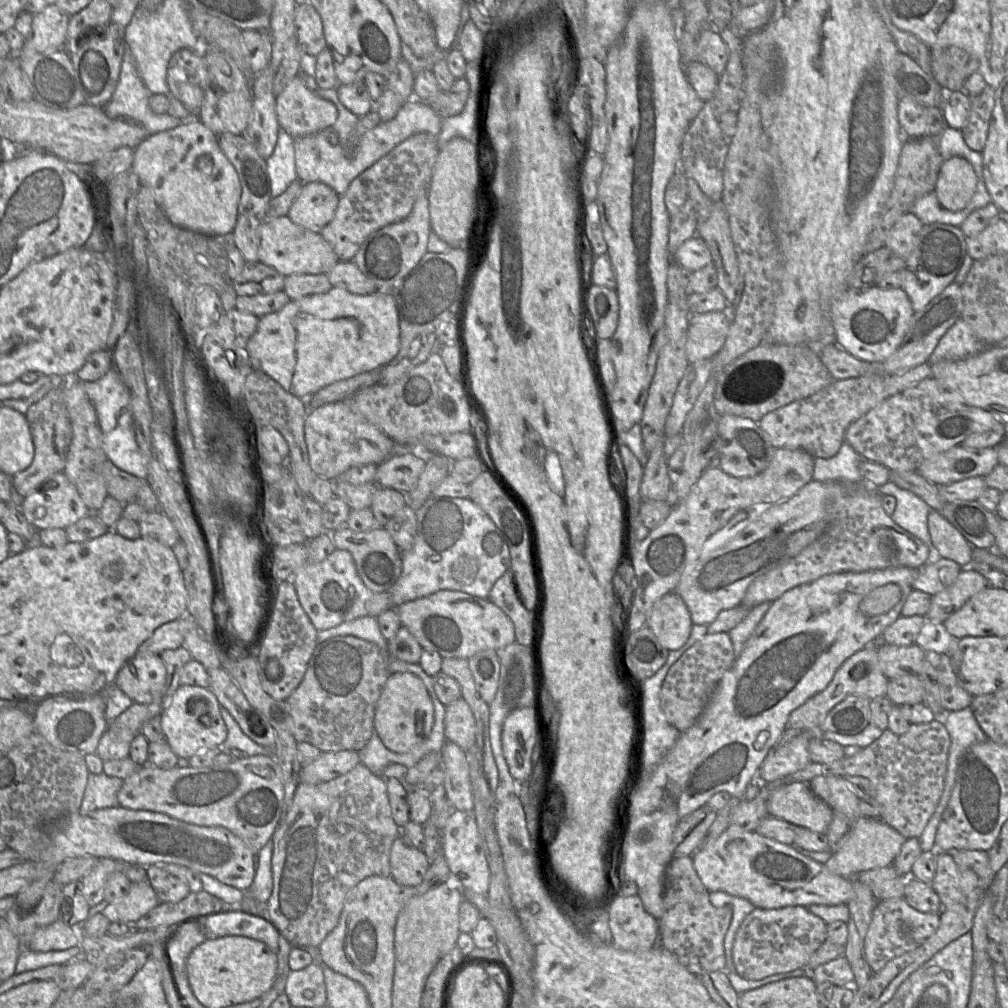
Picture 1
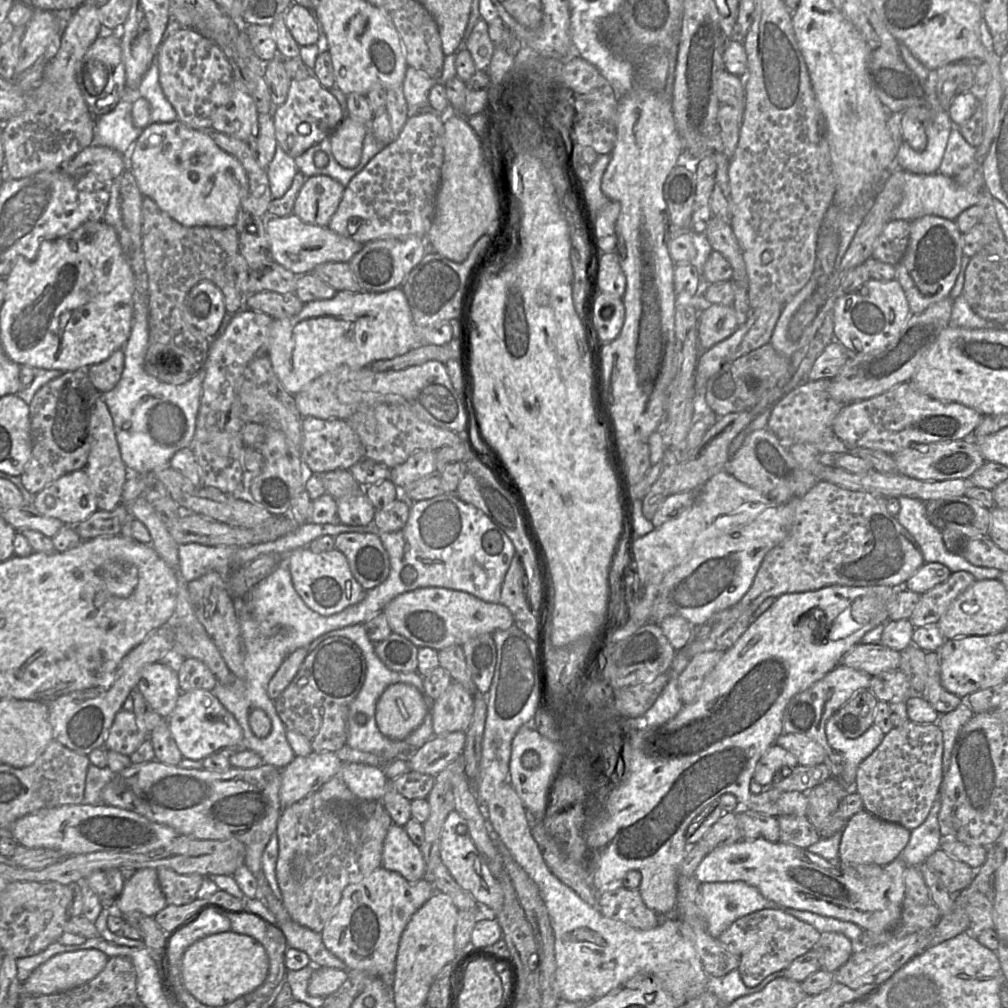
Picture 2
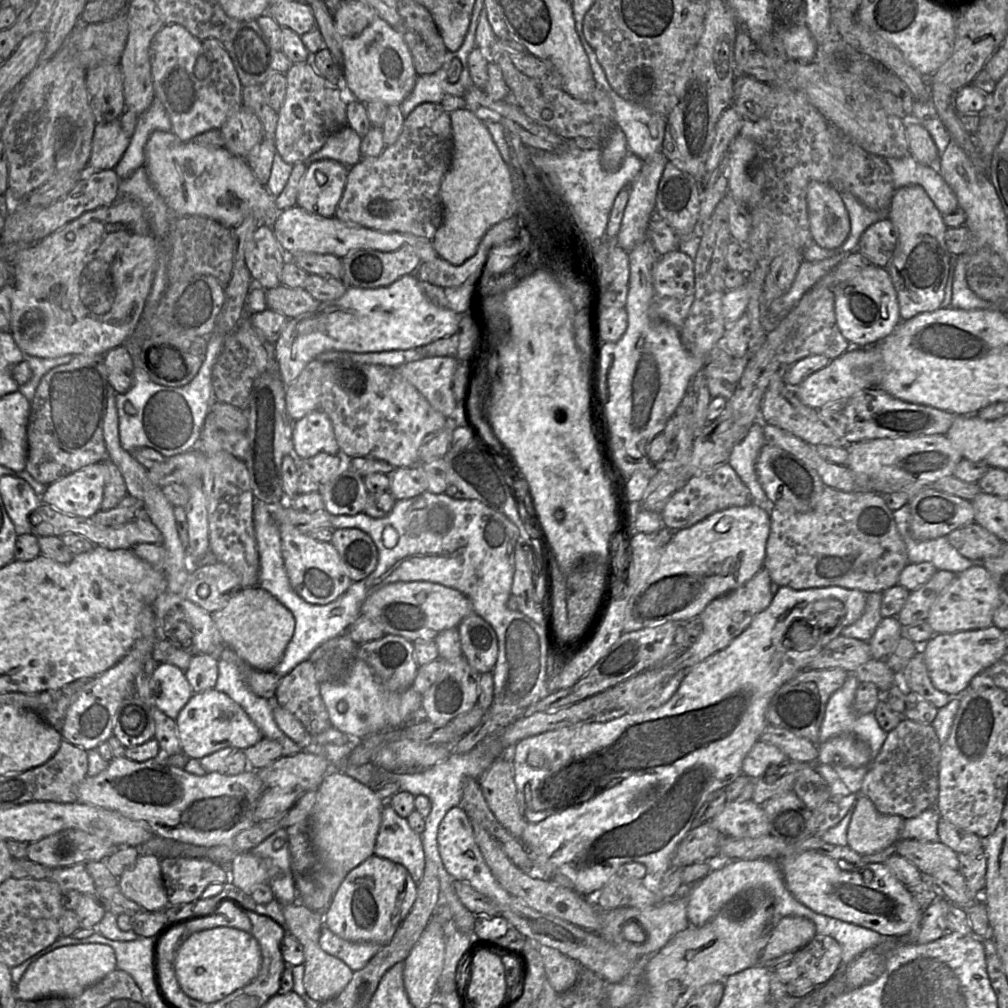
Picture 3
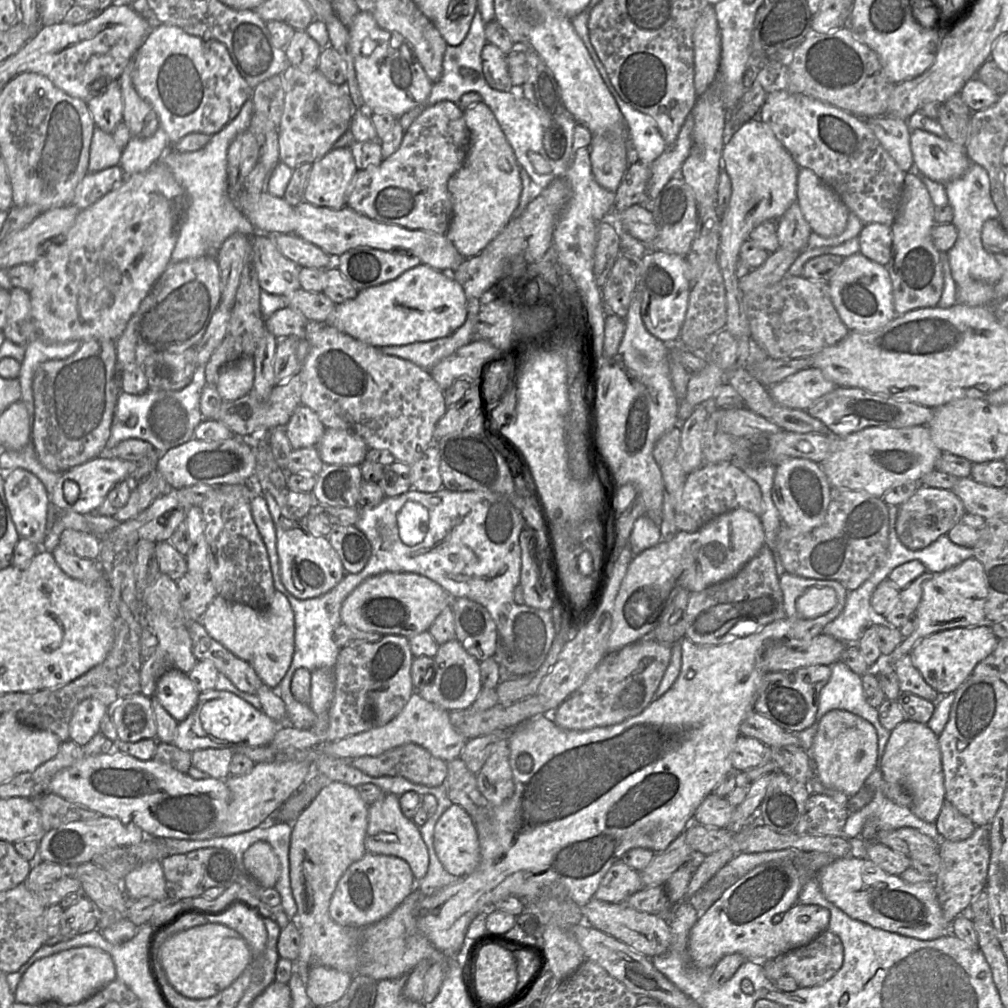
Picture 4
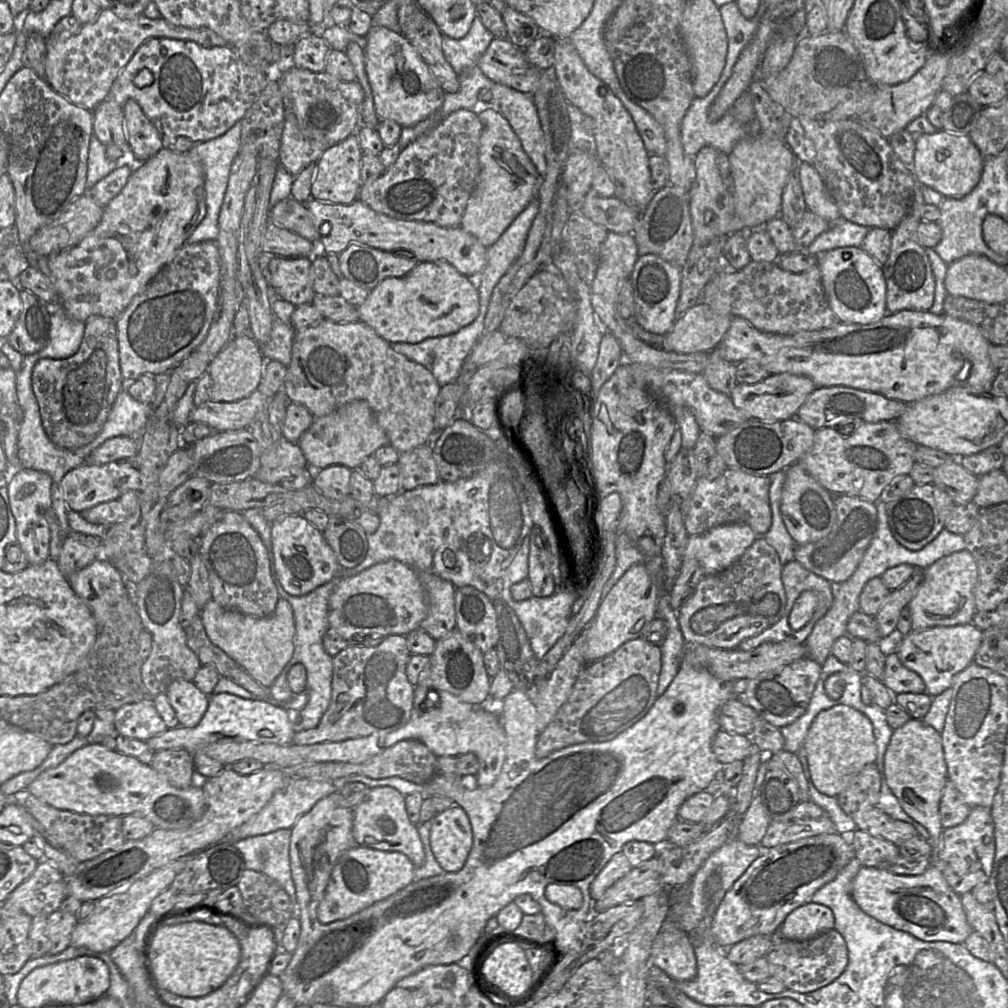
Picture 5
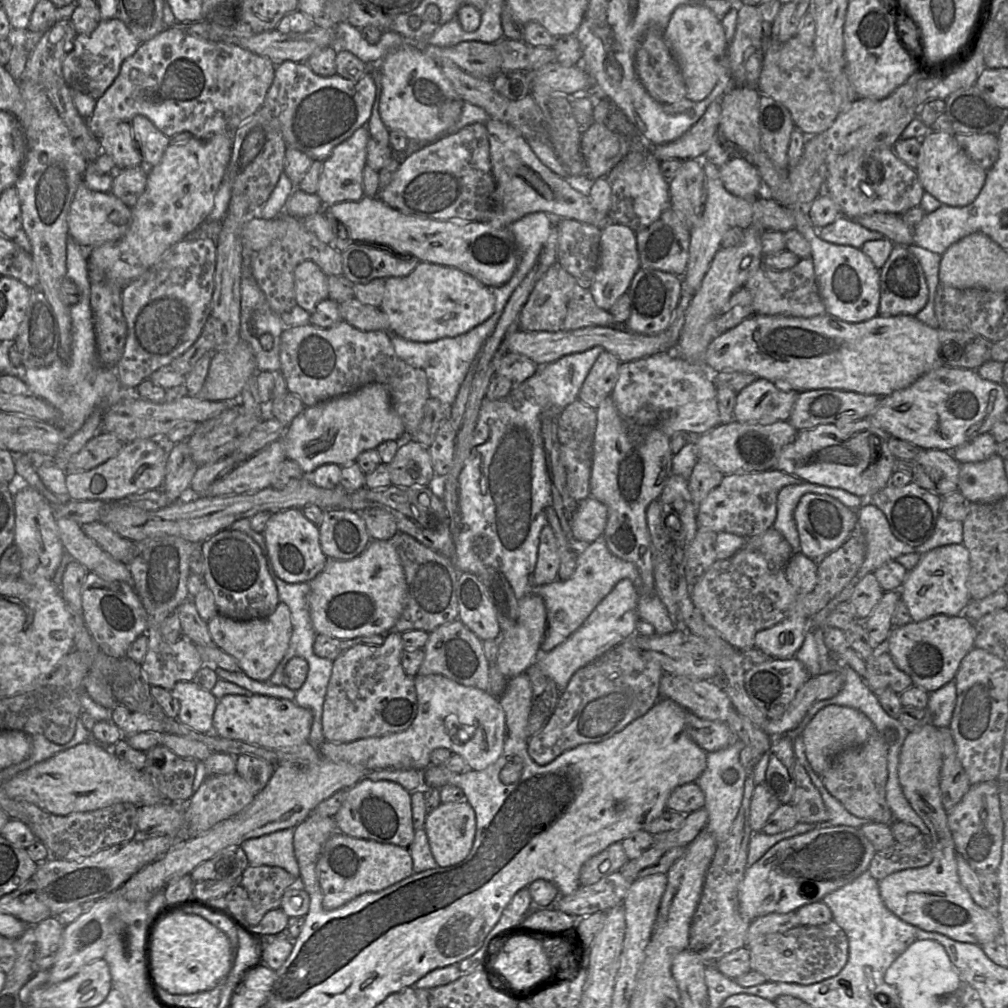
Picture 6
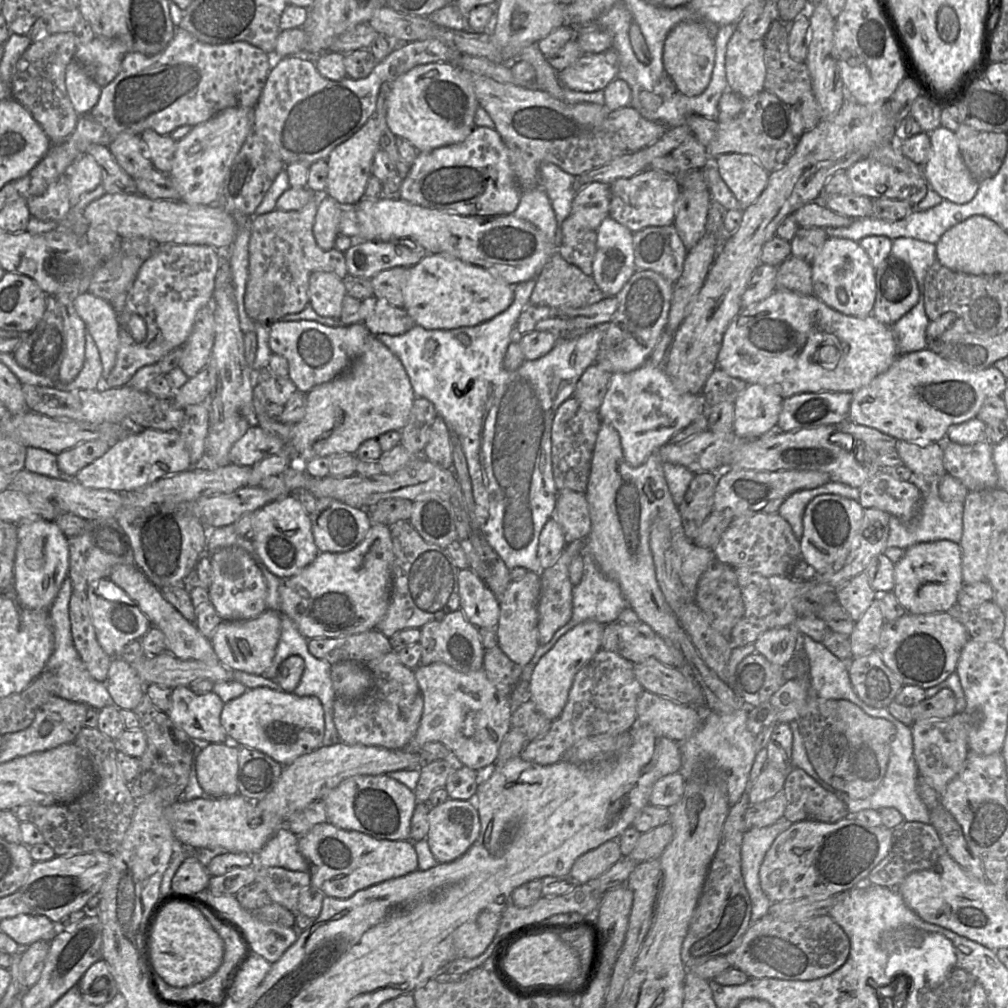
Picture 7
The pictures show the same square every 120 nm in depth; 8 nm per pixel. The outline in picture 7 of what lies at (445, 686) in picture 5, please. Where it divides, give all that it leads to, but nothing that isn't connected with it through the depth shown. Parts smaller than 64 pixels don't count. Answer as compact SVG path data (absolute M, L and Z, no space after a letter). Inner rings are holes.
M461 609L447 613L439 620L426 623L420 628L420 633L419 643L422 648L420 664L442 662L463 673L483 669L485 649L479 629L467 620Z

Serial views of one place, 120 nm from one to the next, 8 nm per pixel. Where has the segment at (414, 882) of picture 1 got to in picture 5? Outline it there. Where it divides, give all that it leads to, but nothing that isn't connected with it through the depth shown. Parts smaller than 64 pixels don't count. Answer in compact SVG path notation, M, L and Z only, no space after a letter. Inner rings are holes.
M393 787L369 788L366 796L353 808L352 835L357 845L405 854L415 868L425 863L424 846L418 834L417 825L408 818L405 795Z

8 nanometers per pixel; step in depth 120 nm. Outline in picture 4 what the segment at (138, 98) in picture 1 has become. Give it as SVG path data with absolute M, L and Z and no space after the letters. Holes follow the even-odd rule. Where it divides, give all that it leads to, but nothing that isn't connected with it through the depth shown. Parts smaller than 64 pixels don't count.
M95 126L90 145L88 172L96 173L119 165L122 151L111 133Z

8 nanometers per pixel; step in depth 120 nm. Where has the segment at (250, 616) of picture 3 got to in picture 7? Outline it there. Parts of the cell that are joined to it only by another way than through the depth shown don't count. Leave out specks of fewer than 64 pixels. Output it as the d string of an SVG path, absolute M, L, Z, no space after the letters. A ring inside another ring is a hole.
M266 610L259 616L243 621L221 621L210 643L219 661L232 671L262 675L271 665L281 635L280 613Z

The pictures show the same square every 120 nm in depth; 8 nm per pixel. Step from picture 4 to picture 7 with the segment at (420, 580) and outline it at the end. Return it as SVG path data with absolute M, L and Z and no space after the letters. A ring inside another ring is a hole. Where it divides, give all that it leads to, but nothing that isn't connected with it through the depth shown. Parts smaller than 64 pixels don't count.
M380 523L373 524L365 538L353 549L345 552L320 552L299 573L281 579L280 609L307 639L339 638L375 629L388 608L393 560L390 527Z

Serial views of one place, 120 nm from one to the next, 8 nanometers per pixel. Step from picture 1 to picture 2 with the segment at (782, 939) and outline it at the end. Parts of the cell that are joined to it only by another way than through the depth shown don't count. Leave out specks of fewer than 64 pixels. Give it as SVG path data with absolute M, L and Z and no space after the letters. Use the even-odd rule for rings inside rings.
M763 909L734 921L717 939L740 959L737 970L743 983L754 987L768 975L785 970L794 959L813 949L821 933L781 909Z

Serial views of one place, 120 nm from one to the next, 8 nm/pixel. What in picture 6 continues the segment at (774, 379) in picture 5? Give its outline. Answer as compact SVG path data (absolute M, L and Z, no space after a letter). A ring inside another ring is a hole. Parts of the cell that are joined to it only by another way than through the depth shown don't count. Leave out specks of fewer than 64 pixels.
M756 378L736 394L733 419L740 423L772 424L789 421L798 391L783 391L775 383Z

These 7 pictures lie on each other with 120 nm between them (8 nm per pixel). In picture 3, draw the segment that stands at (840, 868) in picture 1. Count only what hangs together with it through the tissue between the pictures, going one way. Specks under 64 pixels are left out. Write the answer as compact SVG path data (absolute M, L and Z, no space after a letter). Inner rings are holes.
M860 795L847 830L847 845L860 855L882 851L899 840L905 819L879 812L874 803Z

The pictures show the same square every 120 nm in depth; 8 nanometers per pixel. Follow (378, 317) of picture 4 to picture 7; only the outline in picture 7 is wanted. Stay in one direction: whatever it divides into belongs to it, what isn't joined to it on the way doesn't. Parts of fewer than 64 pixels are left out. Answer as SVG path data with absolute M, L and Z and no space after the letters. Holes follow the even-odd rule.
M427 254L409 267L403 290L403 309L415 325L428 330L475 326L506 310L514 299L514 289L492 272L442 254Z

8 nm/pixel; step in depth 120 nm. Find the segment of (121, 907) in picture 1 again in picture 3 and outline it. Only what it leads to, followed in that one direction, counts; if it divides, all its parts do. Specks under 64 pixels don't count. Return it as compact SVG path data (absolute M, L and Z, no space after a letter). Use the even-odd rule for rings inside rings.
M139 855L135 863L118 878L122 894L148 912L164 910L169 905L161 873L161 859L155 855Z

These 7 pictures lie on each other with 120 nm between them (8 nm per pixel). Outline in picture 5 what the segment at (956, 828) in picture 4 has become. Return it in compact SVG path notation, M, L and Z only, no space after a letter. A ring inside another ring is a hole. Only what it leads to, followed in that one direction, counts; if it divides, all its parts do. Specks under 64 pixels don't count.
M947 779L939 807L943 829L963 823L969 816L970 809L953 782Z

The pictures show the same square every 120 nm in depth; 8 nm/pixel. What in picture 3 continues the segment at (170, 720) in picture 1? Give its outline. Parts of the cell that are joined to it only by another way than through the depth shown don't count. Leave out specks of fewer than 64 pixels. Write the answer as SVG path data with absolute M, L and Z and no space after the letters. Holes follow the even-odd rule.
M214 688L194 693L175 721L182 752L197 760L223 748L244 750L262 739L259 729L242 707Z

